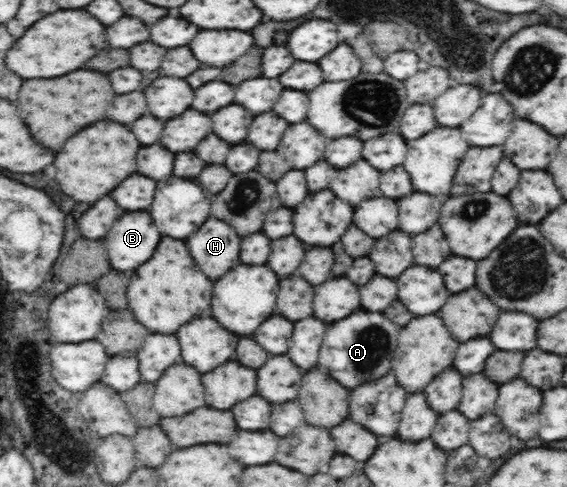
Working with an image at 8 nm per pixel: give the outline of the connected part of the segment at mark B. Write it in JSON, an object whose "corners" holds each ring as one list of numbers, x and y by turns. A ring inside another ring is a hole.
{"corners":[[134,211,122,215,106,235,108,257,114,269,128,271,146,263,158,247,158,233,150,213]]}

